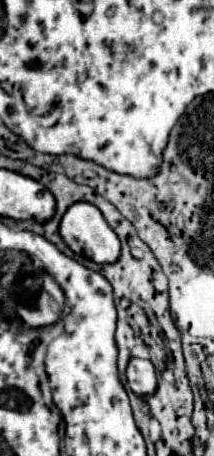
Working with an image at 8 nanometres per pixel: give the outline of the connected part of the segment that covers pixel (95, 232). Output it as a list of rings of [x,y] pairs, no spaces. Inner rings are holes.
[[[73,203],[61,219],[59,233],[73,253],[87,255],[95,263],[115,263],[119,259],[119,239],[91,203]]]

